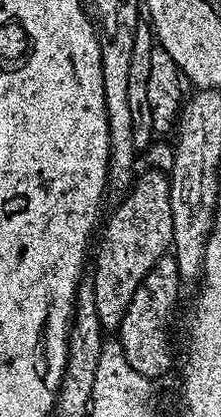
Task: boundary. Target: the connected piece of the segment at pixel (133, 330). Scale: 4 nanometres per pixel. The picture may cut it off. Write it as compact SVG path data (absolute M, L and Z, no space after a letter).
M171 253L161 255L135 291L117 330L117 338L129 366L152 381L158 380L157 377L163 376L171 367L169 327L177 303L178 285L181 285L181 278L176 256Z

